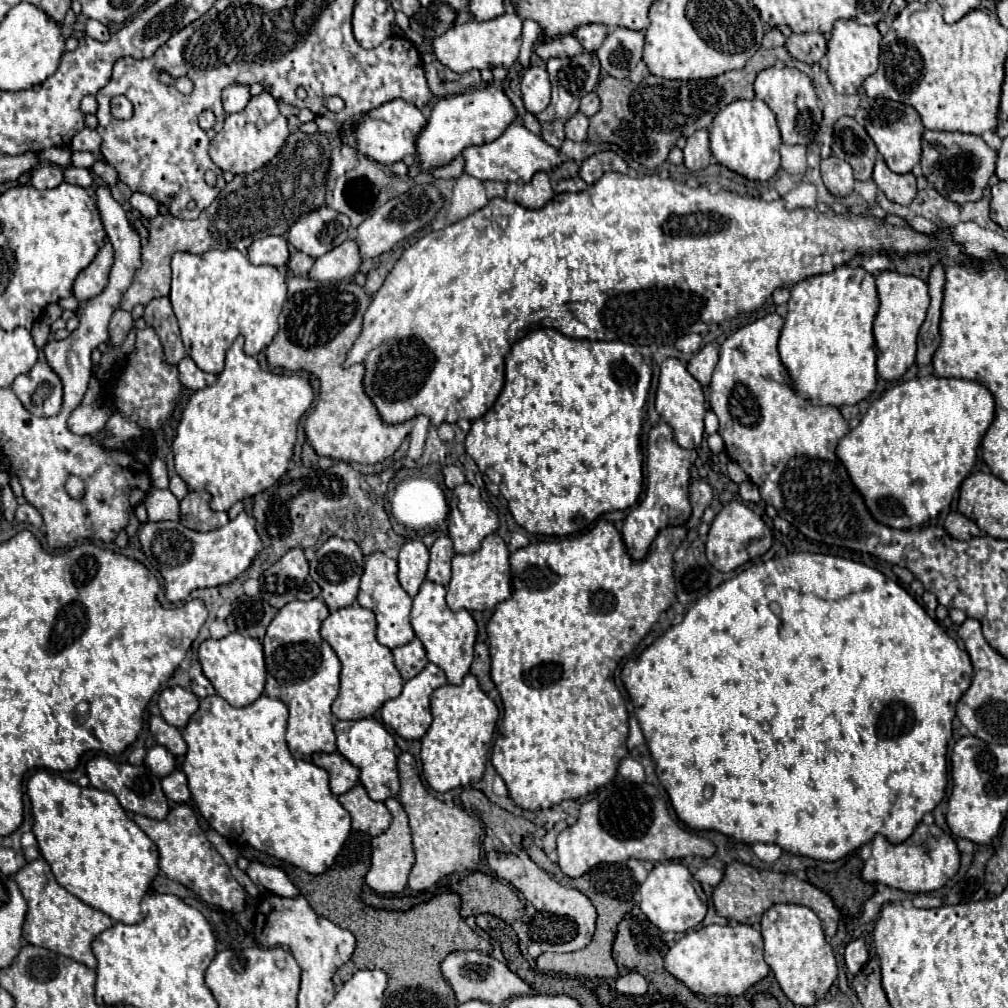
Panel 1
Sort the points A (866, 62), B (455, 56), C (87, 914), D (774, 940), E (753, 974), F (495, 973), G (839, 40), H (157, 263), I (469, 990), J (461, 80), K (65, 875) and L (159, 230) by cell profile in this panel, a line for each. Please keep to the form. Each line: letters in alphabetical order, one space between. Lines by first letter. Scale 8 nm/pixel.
A G
B
C
D
E
F I
H L
J
K

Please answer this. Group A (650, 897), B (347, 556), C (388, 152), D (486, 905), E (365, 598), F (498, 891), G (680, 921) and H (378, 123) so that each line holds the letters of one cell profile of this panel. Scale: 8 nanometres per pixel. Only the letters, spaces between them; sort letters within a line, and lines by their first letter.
A G
B
C H
D F
E

